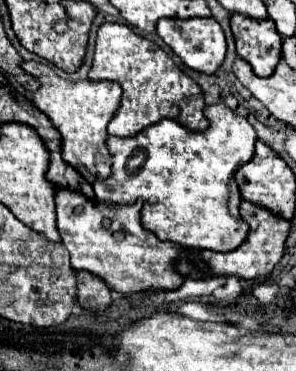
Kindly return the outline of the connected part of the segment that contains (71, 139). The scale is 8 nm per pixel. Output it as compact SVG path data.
M24 62L22 68L42 84L34 94L34 106L44 112L62 134L62 158L74 166L88 182L94 182L96 178L108 178L112 170L112 158L106 148L106 126L118 112L122 88L116 82L70 82L40 62Z

